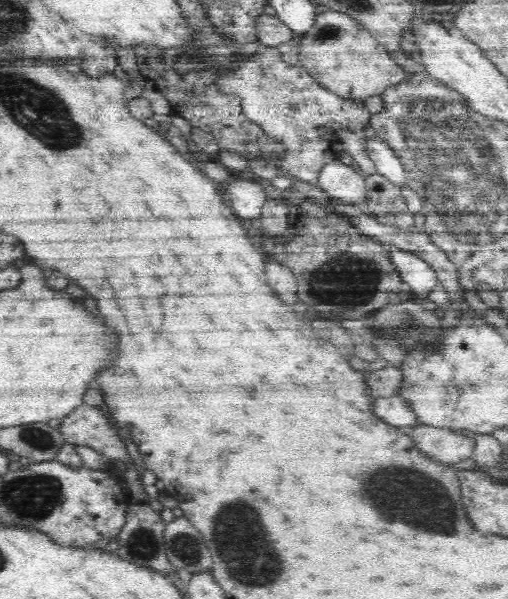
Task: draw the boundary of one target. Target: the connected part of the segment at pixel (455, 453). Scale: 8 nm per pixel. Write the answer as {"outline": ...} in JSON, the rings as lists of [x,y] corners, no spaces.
{"outline":[[[420,422],[394,427],[405,433],[424,456],[447,466],[470,459],[475,448],[474,439],[458,435],[458,432],[454,433],[446,427],[434,427]]]}

